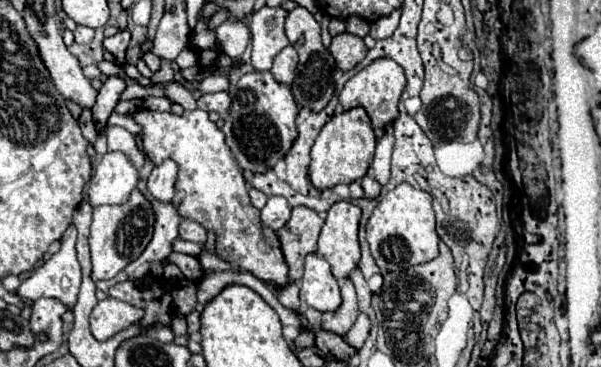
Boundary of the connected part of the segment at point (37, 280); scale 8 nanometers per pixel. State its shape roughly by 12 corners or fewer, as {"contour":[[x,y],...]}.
{"contour":[[71,224],[61,250],[21,282],[29,300],[57,298],[73,308],[81,286],[77,230]]}

